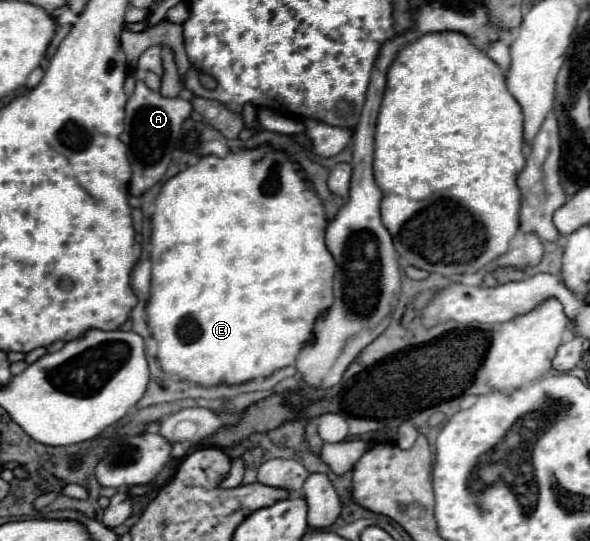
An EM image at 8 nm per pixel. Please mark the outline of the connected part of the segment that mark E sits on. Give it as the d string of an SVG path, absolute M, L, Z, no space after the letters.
M268 145L258 149L228 153L226 157L202 157L196 165L184 169L182 173L168 179L156 199L156 209L152 217L152 287L150 299L146 305L148 325L152 337L158 343L158 363L166 373L178 375L182 381L190 381L202 387L214 385L240 385L254 381L258 377L270 377L278 369L284 369L296 361L296 355L302 347L314 341L314 323L326 313L333 304L333 280L336 273L336 262L324 245L326 215L320 197L304 187L302 177L292 167L292 161L282 151L272 151Z

